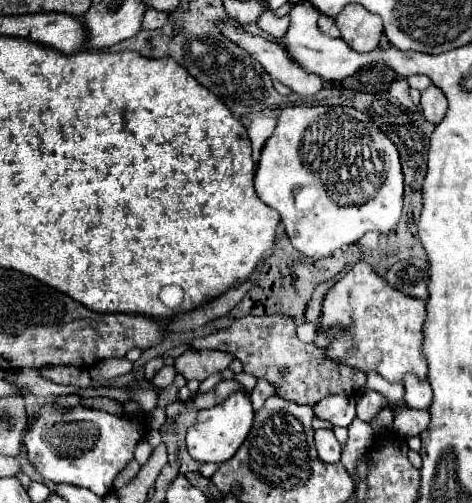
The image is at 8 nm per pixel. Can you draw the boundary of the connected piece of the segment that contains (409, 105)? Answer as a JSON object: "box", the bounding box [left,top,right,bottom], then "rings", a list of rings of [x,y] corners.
{"box":[390,79,418,111],"rings":[[[396,79],[392,85],[390,85],[390,95],[402,105],[402,107],[406,107],[406,109],[412,109],[412,111],[416,111],[418,107],[412,103],[412,99],[410,99],[410,95],[408,95],[408,83],[404,81],[404,79]]]}

